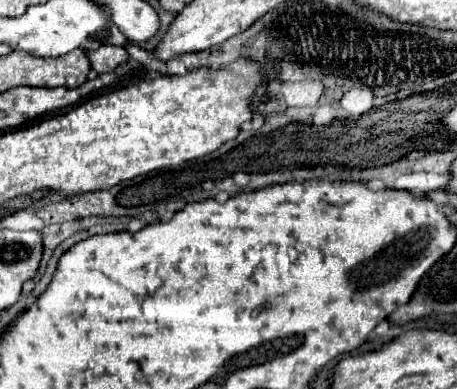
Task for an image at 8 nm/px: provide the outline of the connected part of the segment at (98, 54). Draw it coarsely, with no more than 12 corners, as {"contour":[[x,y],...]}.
{"contour":[[122,46],[84,50],[92,70],[110,72],[130,58]]}

